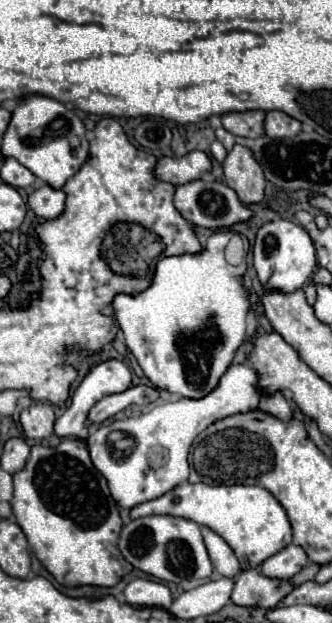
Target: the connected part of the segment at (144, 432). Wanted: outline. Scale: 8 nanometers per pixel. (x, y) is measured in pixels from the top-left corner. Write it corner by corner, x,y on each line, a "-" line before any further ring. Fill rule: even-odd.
237,364
231,366
223,378
219,380
219,386
207,394
201,400
189,400
179,398
177,402
165,402
161,406
155,406
153,410
125,420
115,420
111,424
101,426
97,432
93,432
87,438
87,446
91,452
91,460
95,468
105,476
113,500
121,506
131,510
133,506
159,498
165,492
173,490
177,484
187,482
189,478
189,448
199,432
203,432
209,424
223,420
225,416
241,414
257,410
259,406
259,388
257,388
257,374
249,364
-
111,432
125,432
129,440
133,440
131,448
115,450
113,444
109,444

